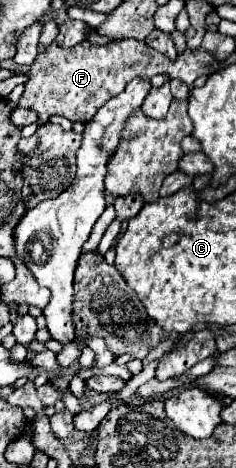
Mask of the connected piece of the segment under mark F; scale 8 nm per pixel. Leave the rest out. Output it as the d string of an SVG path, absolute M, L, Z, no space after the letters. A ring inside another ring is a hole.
M117 39L107 45L81 41L77 47L61 47L53 41L45 51L37 53L27 73L23 73L27 81L21 107L37 113L37 125L45 125L53 115L67 117L73 123L87 123L93 119L97 109L101 109L111 97L119 95L135 77L155 77L167 73L171 79L181 79L191 85L199 75L211 75L215 71L219 71L219 63L203 49L191 51L187 47L175 61L169 61L165 55L135 39Z

